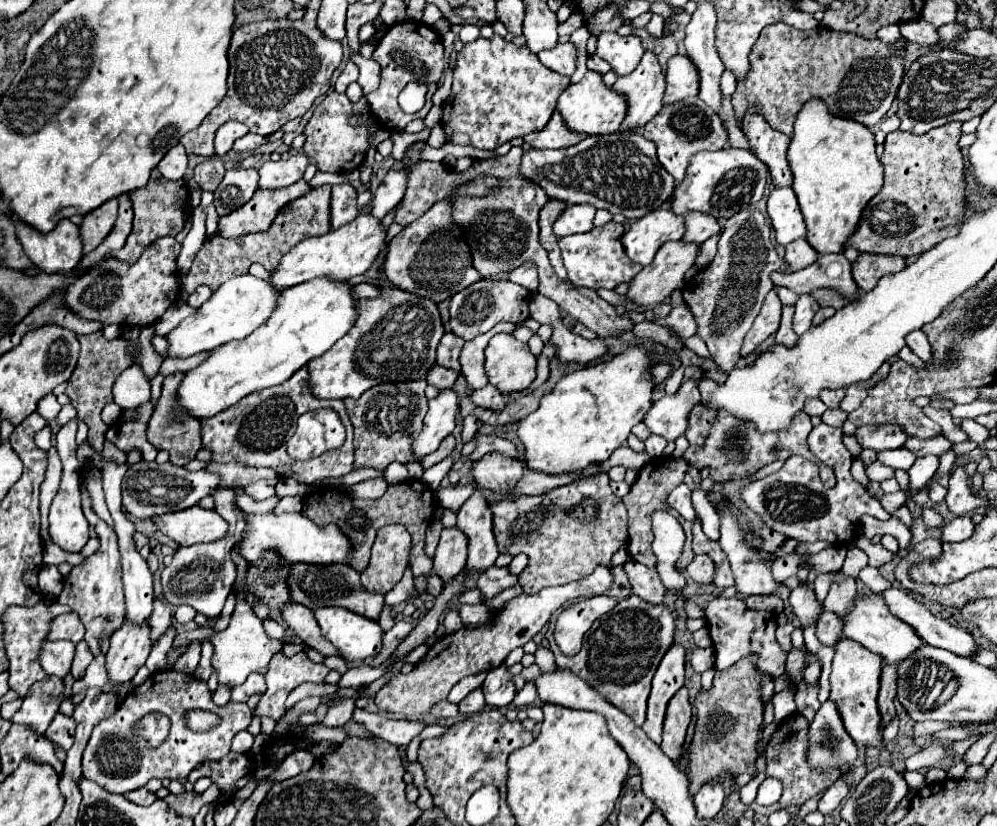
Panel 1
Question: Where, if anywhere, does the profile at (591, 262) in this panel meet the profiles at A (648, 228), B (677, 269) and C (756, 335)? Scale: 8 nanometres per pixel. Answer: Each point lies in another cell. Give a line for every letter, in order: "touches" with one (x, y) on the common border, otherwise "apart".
A: touches (627, 255)
B: touches (635, 275)
C: apart

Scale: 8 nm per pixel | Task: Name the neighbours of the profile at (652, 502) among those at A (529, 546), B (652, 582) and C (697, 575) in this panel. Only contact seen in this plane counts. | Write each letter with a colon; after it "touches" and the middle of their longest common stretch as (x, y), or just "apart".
A: touches (627, 520)
B: touches (641, 563)
C: touches (689, 563)

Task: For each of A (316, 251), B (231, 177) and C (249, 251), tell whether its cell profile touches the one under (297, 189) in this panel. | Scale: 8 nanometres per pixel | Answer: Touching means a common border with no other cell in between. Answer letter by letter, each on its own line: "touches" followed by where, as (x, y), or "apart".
A: apart
B: touches (242, 205)
C: touches (272, 221)

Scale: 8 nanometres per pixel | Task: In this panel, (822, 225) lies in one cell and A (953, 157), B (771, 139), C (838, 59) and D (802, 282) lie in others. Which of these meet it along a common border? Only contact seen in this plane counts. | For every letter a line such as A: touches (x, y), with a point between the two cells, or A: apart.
A: touches (869, 200)
B: touches (788, 161)
C: touches (831, 113)
D: touches (830, 253)

